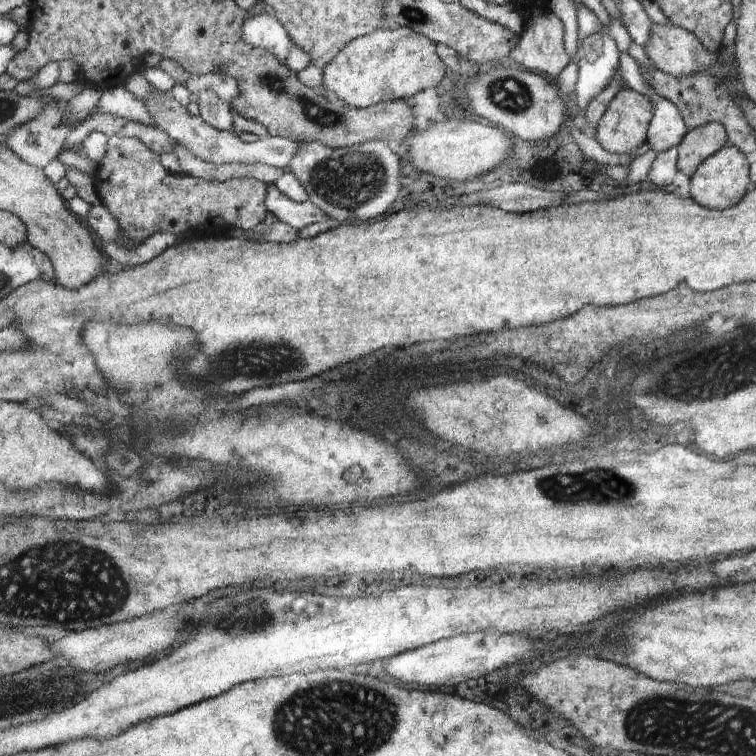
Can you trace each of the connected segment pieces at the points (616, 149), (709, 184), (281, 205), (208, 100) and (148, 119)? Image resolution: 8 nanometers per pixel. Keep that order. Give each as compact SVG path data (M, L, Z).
M627 87L617 91L595 127L595 140L614 156L627 156L646 142L646 130L652 115L649 99Z
M723 146L706 158L690 178L690 196L697 204L708 209L726 209L737 204L744 197L745 186L749 183L748 156L737 147Z
M276 186L269 187L265 201L266 207L280 221L301 230L309 224L327 220L328 214L320 209L311 199L298 203L286 197Z
M211 89L198 93L200 115L203 120L220 131L234 131L235 110L233 106Z
M124 86L102 90L102 97L93 110L92 116L94 117L99 112L109 113L117 118L124 118L147 126L156 126L148 106L129 90L124 89Z

